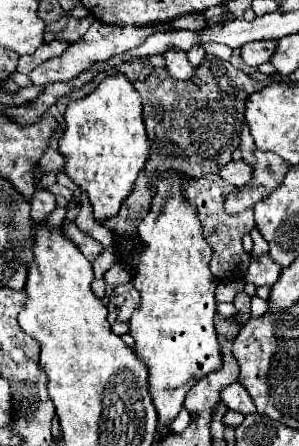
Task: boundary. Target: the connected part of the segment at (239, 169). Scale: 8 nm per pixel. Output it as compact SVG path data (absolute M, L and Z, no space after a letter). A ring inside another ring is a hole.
M230 161L226 165L220 165L218 175L228 183L228 185L244 185L250 179L250 167L244 161Z

